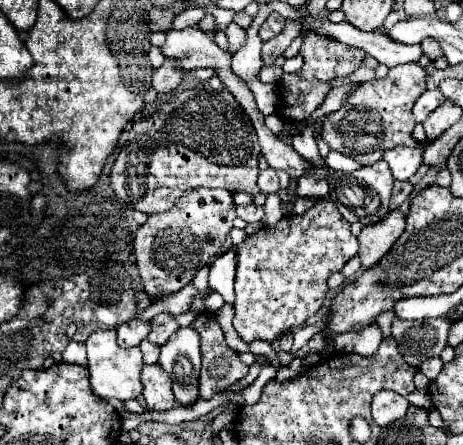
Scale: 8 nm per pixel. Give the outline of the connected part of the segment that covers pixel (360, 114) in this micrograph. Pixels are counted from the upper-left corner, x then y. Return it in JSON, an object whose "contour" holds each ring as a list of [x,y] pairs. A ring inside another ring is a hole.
{"contour":[[[418,62],[394,66],[386,78],[370,80],[356,86],[346,98],[344,102],[346,106],[326,116],[320,130],[320,138],[328,142],[330,150],[350,156],[364,166],[382,160],[382,152],[386,152],[388,148],[402,144],[418,146],[418,140],[414,140],[412,136],[412,130],[416,126],[412,116],[412,104],[424,90],[426,90],[426,70]],[[364,122],[374,122],[374,134],[366,130]]]}

